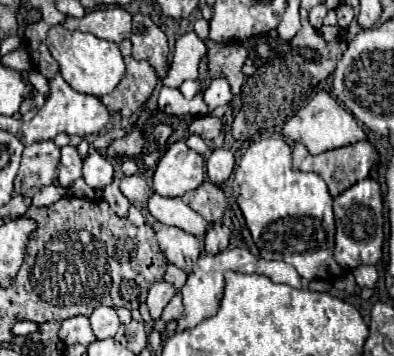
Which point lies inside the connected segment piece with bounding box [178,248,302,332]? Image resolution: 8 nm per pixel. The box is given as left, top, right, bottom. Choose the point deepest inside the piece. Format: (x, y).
(203, 289)

